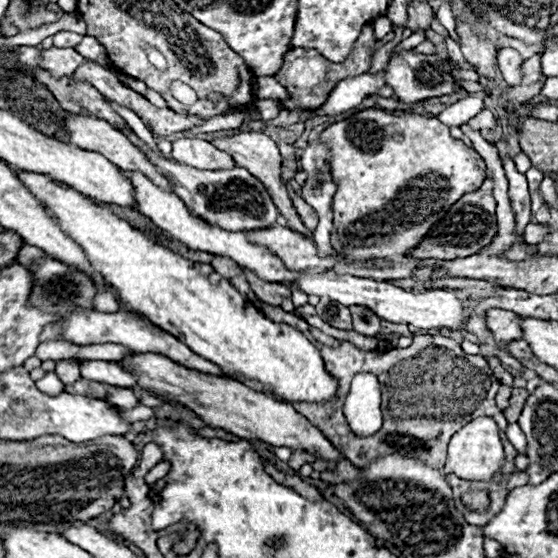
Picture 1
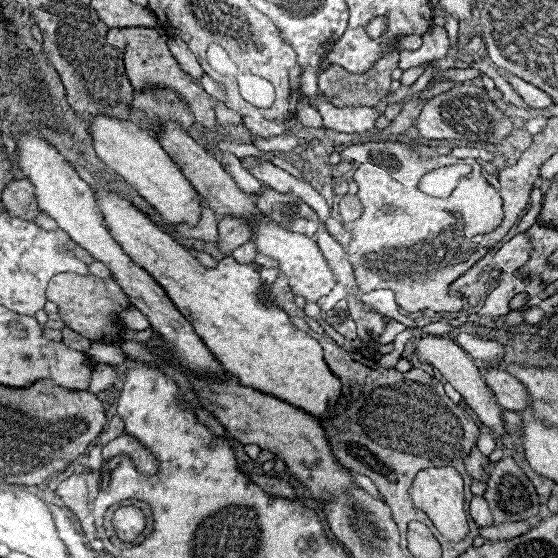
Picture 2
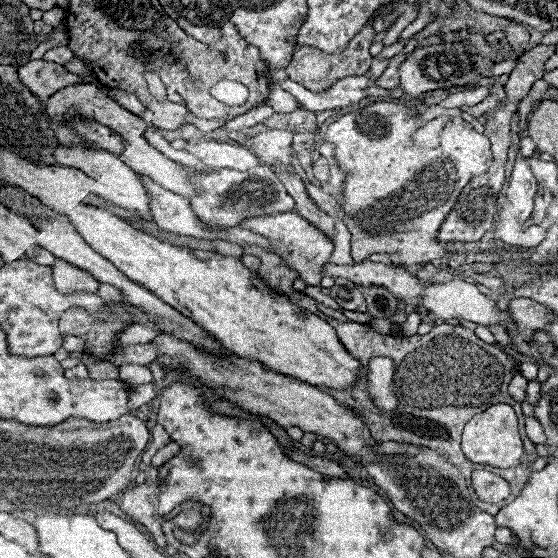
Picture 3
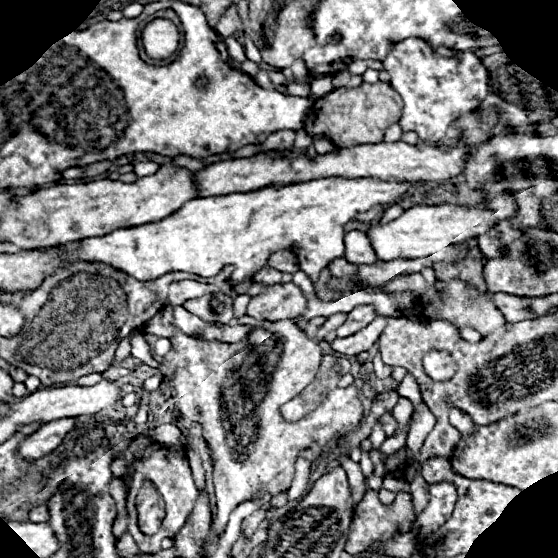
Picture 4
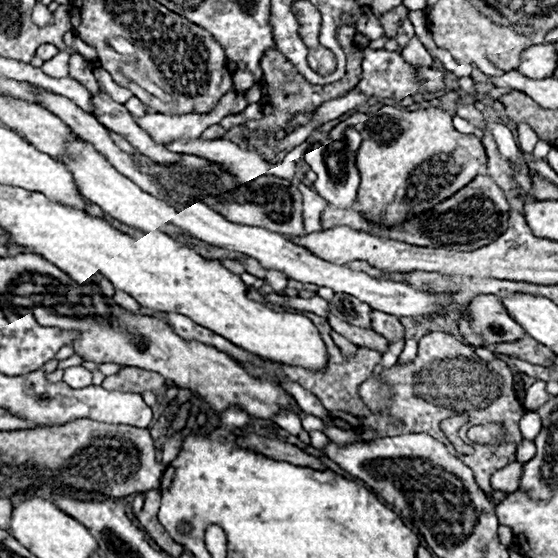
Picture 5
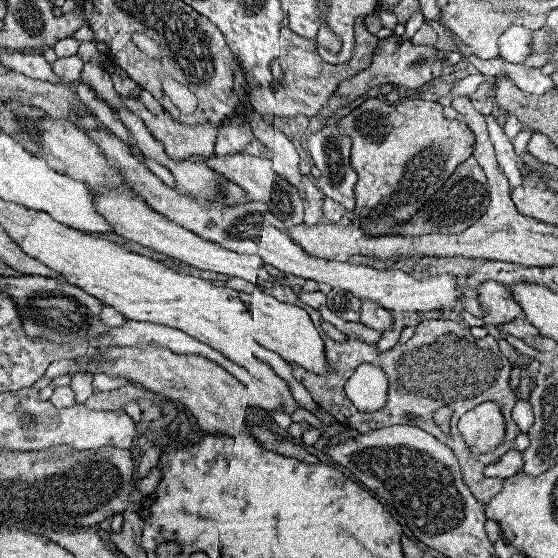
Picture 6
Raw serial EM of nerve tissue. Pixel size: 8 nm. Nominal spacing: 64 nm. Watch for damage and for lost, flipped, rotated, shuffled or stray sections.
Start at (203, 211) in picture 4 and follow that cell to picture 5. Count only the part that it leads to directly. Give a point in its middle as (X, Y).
(162, 274)

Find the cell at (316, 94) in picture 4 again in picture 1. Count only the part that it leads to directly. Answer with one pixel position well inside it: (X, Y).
(126, 400)

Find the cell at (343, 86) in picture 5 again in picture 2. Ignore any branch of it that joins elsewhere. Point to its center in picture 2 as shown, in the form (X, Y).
(343, 88)

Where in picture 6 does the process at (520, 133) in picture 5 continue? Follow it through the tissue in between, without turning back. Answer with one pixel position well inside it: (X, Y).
(513, 127)

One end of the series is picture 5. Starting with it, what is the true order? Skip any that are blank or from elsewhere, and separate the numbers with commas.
5, 6, 1, 3, 2, 4

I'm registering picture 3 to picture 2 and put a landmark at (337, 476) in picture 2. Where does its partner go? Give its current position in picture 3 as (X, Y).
(389, 454)

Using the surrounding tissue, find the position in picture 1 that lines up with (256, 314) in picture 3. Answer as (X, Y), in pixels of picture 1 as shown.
(250, 339)

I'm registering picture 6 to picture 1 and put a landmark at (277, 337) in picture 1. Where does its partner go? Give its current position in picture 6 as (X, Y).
(284, 313)

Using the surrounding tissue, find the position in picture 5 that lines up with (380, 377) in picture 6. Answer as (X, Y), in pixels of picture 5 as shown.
(392, 383)

